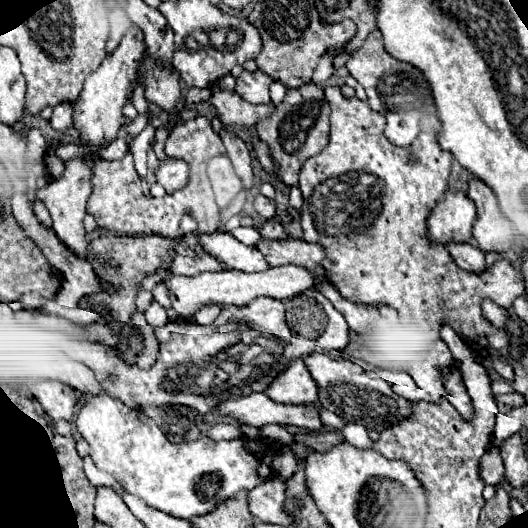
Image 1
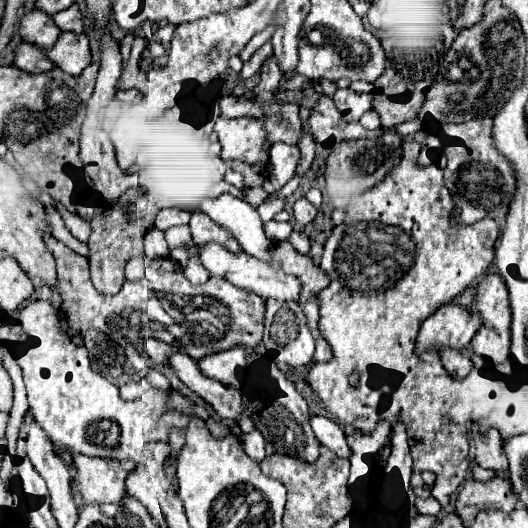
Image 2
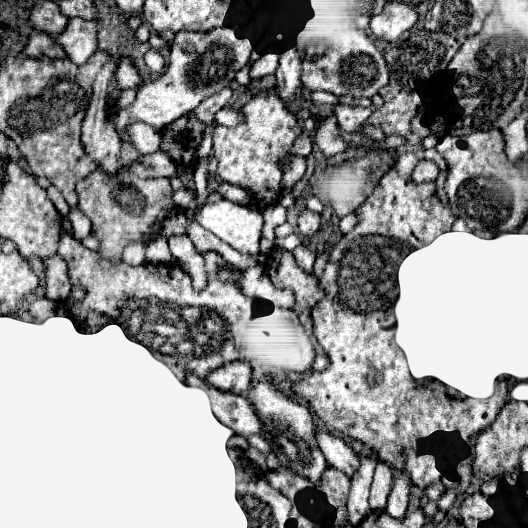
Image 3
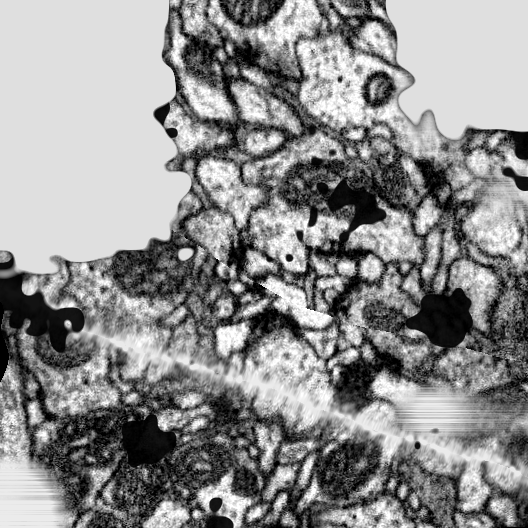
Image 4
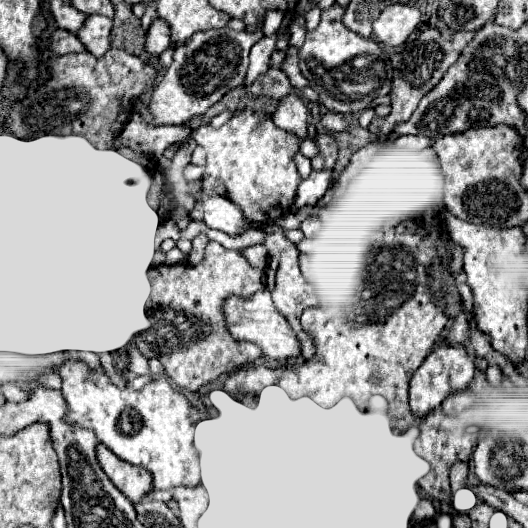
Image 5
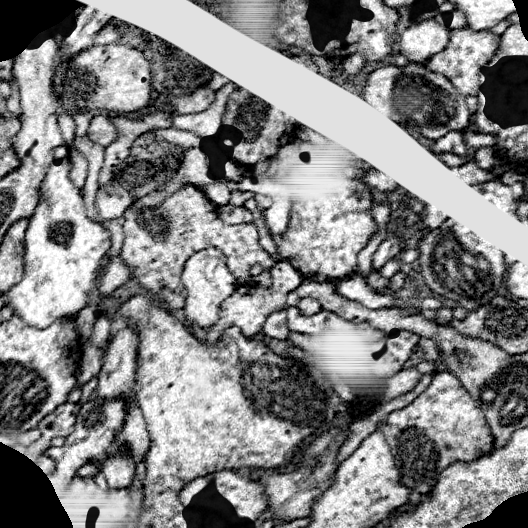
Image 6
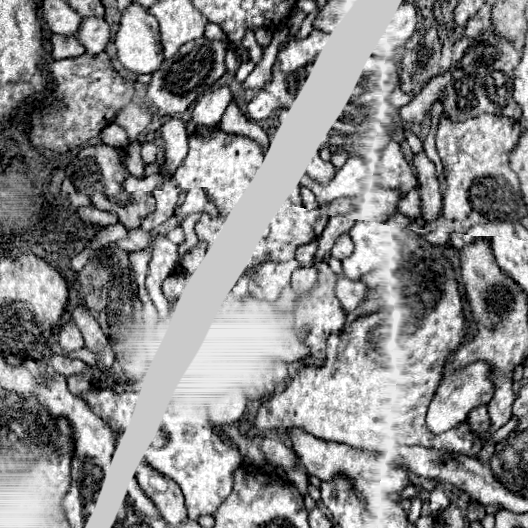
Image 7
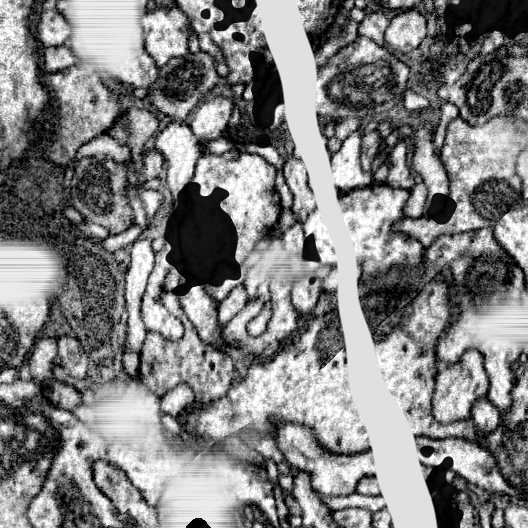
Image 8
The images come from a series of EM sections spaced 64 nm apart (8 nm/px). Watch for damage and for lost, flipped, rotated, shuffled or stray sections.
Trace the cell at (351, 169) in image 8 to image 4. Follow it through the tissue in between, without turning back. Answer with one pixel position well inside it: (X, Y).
(229, 336)

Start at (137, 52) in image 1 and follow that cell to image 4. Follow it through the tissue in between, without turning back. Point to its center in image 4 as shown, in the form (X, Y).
(354, 468)

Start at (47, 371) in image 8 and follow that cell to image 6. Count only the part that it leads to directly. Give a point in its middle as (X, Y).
(102, 133)

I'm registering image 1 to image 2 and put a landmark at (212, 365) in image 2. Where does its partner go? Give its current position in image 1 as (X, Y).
(287, 390)

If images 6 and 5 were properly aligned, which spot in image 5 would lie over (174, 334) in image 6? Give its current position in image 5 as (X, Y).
(280, 373)

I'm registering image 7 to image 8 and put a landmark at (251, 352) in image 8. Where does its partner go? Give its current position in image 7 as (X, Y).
(303, 354)

